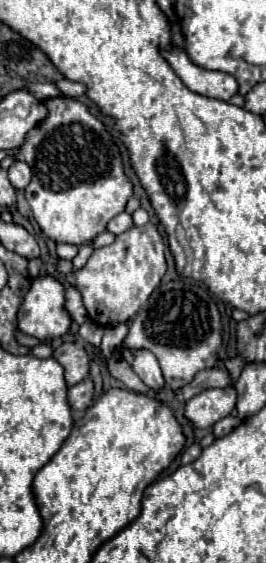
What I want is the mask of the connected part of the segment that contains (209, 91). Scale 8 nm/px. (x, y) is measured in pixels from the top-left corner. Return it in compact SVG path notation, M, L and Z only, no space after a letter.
M179 24L171 26L173 32L173 50L163 52L175 74L183 80L183 84L197 94L203 94L207 98L217 98L217 100L229 100L231 96L237 94L239 84L233 74L219 72L219 70L205 70L189 60L185 54L185 40L181 34Z

